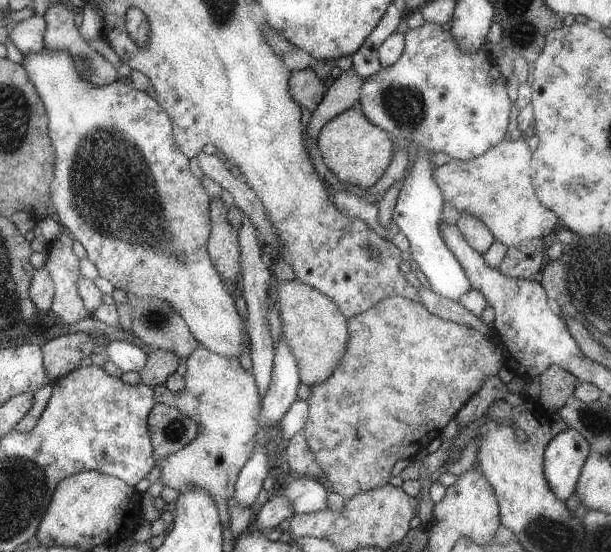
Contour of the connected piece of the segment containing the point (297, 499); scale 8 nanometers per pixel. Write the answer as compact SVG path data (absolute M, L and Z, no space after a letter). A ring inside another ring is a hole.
M304 475L288 483L288 486L284 488L284 494L292 502L290 506L294 508L293 515L316 513L328 507L328 490L314 477Z

